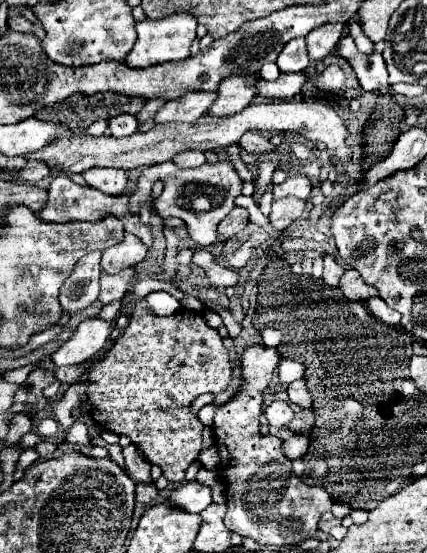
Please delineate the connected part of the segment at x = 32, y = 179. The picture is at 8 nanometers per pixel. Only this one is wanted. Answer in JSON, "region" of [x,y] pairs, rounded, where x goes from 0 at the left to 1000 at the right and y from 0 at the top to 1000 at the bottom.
{"region":[[[66,289],[61,300],[37,315],[37,329],[66,329],[66,333],[84,333],[89,325],[98,325],[103,318],[117,315],[117,304],[108,304],[108,297],[89,293],[89,289]]]}

